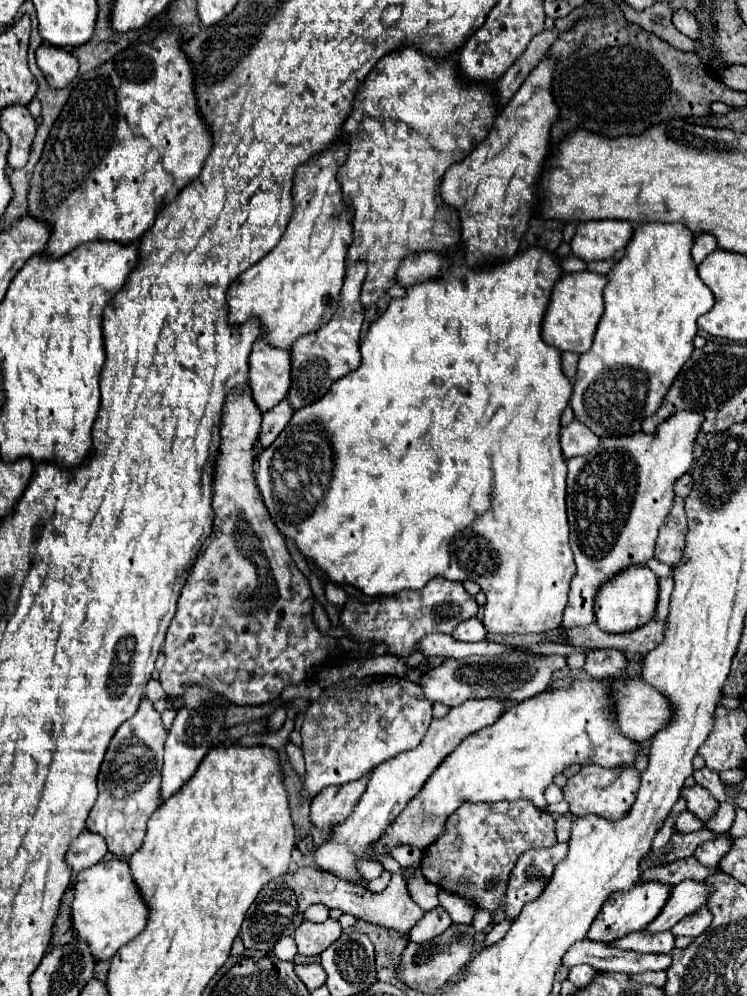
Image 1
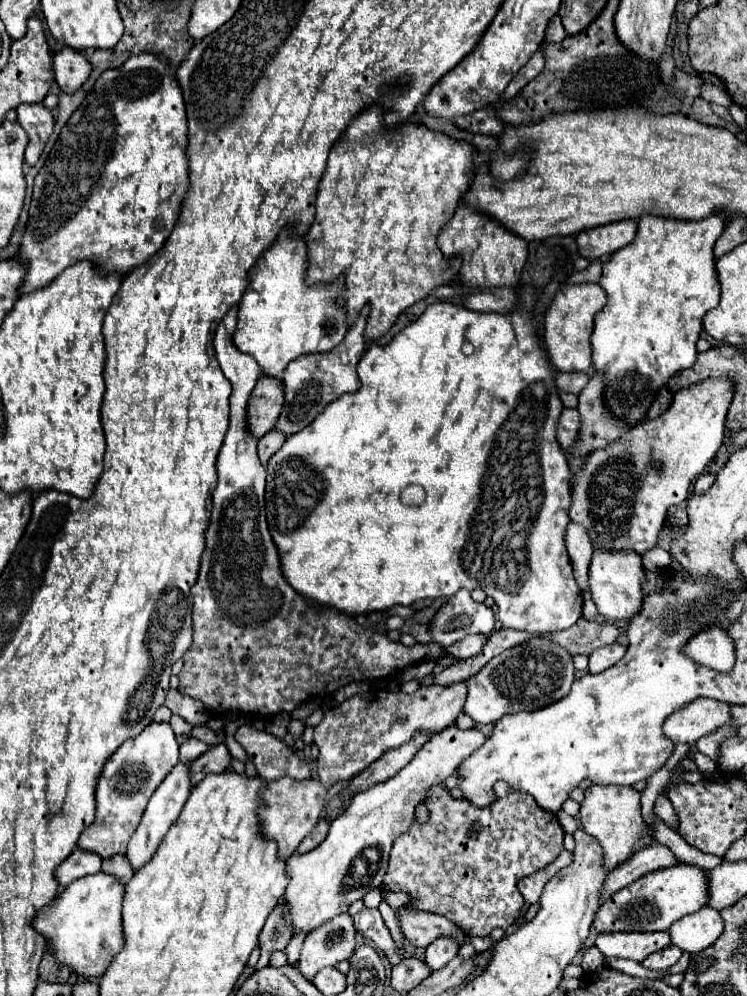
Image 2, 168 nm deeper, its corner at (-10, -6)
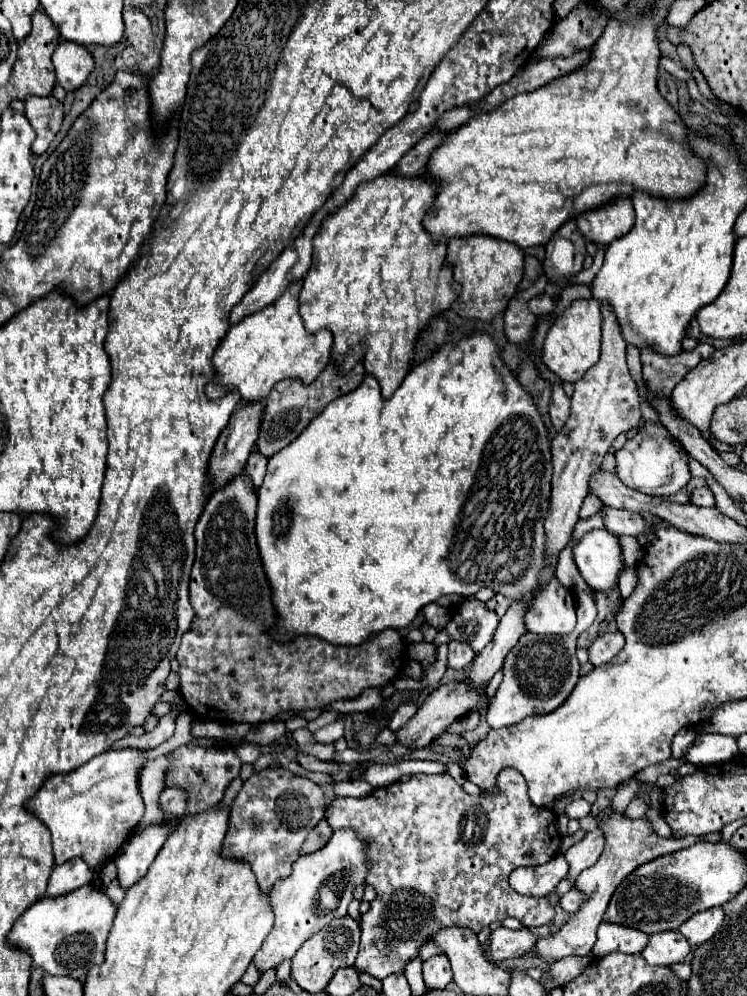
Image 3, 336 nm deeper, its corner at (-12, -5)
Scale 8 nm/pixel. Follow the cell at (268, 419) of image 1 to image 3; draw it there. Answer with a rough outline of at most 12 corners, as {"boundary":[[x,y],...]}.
{"boundary":[[259,452],[249,456],[245,476],[253,488],[263,484],[267,458]]}

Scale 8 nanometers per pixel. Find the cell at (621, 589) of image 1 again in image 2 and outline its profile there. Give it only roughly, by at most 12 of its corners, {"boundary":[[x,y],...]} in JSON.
{"boundary":[[593,551],[589,583],[609,623],[641,613],[647,575],[633,551]]}

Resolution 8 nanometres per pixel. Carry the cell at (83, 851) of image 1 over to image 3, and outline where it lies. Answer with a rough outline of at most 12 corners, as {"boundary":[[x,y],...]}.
{"boundary":[[81,858],[53,868],[49,898],[91,884],[93,870]]}

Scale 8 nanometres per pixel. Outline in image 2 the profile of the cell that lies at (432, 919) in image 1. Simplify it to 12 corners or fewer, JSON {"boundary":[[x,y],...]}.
{"boundary":[[439,937],[425,951],[425,963],[437,971],[459,951],[449,937]]}

